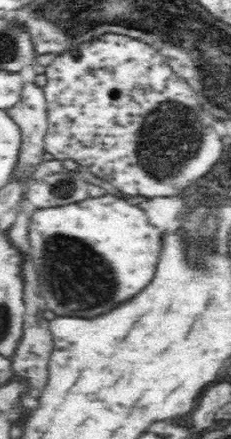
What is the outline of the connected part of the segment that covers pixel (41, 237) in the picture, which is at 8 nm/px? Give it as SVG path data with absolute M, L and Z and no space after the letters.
M113 195L35 210L28 222L28 255L41 293L49 293L48 310L89 318L137 295L155 273L157 233L143 209Z

